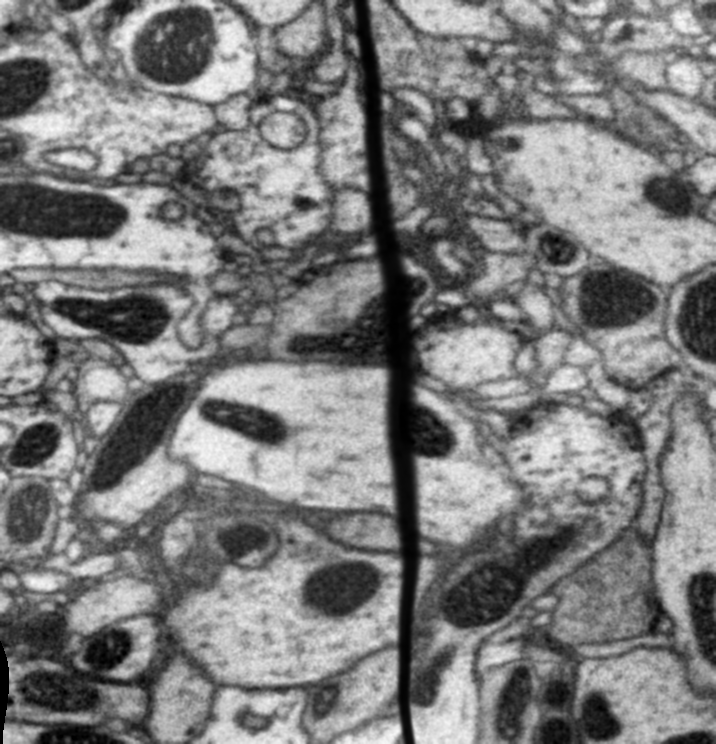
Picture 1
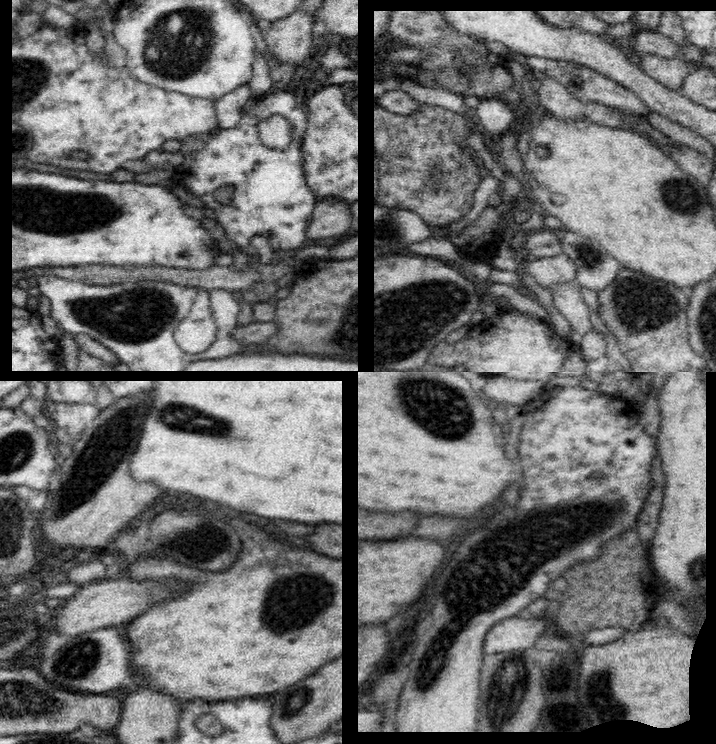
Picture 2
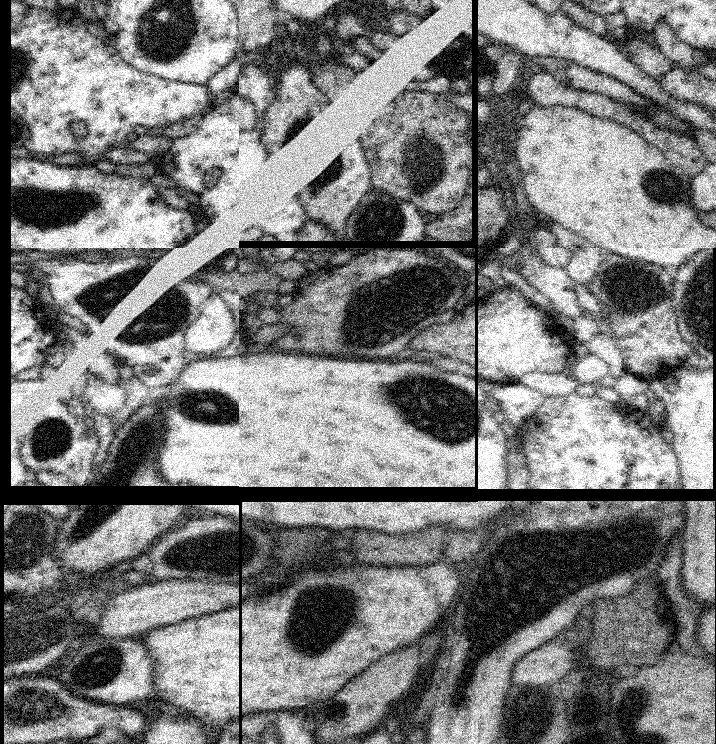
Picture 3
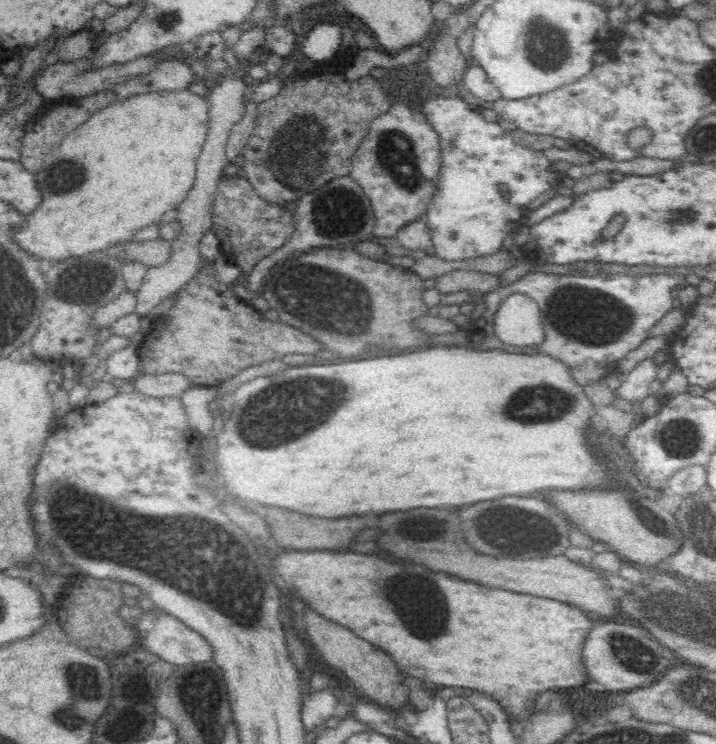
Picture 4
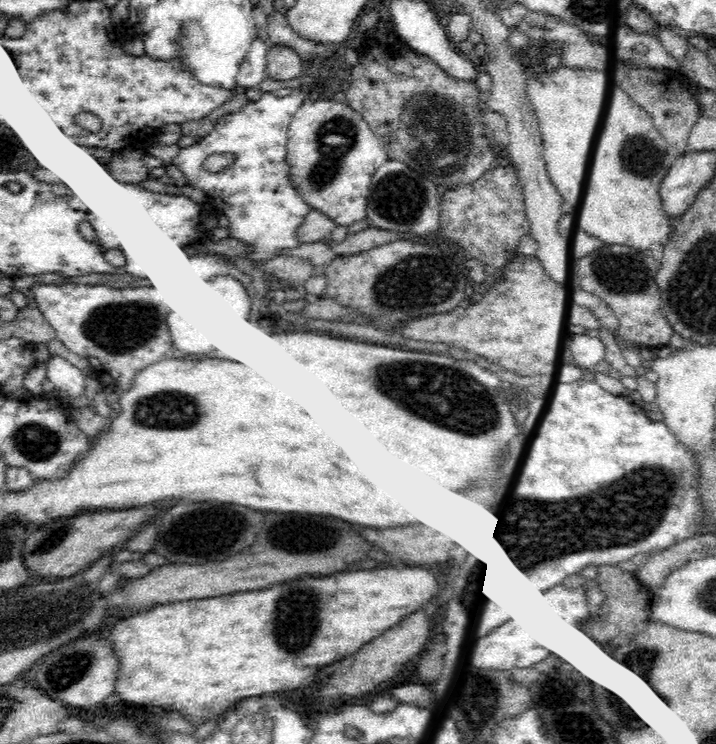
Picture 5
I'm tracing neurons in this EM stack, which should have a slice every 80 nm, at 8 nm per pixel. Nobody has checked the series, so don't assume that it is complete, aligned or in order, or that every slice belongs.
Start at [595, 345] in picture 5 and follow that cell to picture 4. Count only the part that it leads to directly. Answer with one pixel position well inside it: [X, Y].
[123, 365]

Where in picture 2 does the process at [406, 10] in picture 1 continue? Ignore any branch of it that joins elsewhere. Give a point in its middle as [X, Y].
[519, 27]

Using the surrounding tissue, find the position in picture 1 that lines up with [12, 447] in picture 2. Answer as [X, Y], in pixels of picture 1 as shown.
[37, 438]

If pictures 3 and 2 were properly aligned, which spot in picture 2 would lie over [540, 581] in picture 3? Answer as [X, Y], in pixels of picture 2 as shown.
[522, 552]

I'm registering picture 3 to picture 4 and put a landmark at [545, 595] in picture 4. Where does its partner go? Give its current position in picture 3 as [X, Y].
[183, 615]

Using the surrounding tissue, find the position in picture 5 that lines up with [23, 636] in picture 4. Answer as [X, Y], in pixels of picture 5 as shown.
[691, 625]

